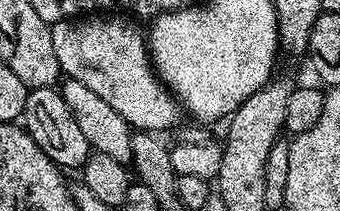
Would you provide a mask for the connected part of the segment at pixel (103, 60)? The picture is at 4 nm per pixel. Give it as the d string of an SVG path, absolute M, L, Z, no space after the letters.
M76 16L54 23L51 39L57 64L66 77L81 80L85 88L97 92L105 104L121 112L135 130L174 131L181 122L181 107L155 73L144 31L139 31L134 24L127 16Z

